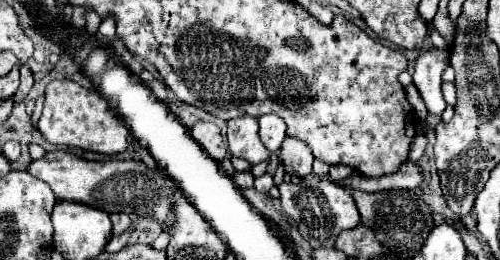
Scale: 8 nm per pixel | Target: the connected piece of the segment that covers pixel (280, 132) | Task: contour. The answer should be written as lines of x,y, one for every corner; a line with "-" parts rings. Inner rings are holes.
261,115
259,117
259,137
271,153
277,153
285,139
285,123
277,115

